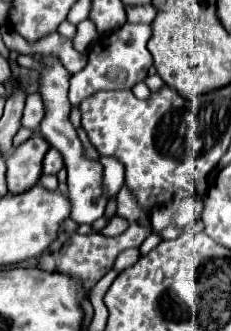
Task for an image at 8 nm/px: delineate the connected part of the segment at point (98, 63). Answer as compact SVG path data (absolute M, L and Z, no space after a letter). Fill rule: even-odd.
M125 24L109 36L97 38L87 50L87 66L69 78L69 102L77 106L89 94L99 90L131 90L137 82L143 82L153 66L147 42L151 38L149 24Z

